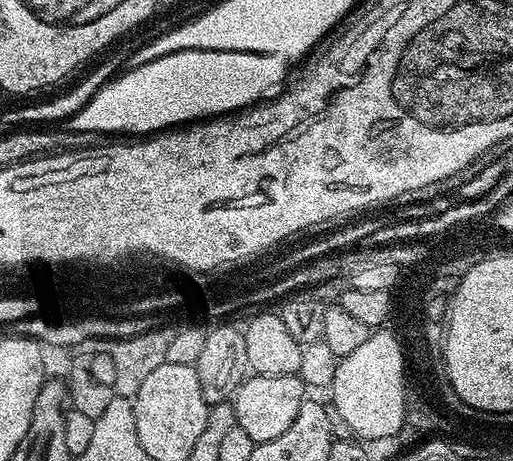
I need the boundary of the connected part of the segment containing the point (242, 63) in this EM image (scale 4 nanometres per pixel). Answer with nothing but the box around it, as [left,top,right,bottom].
[66,51,290,133]

